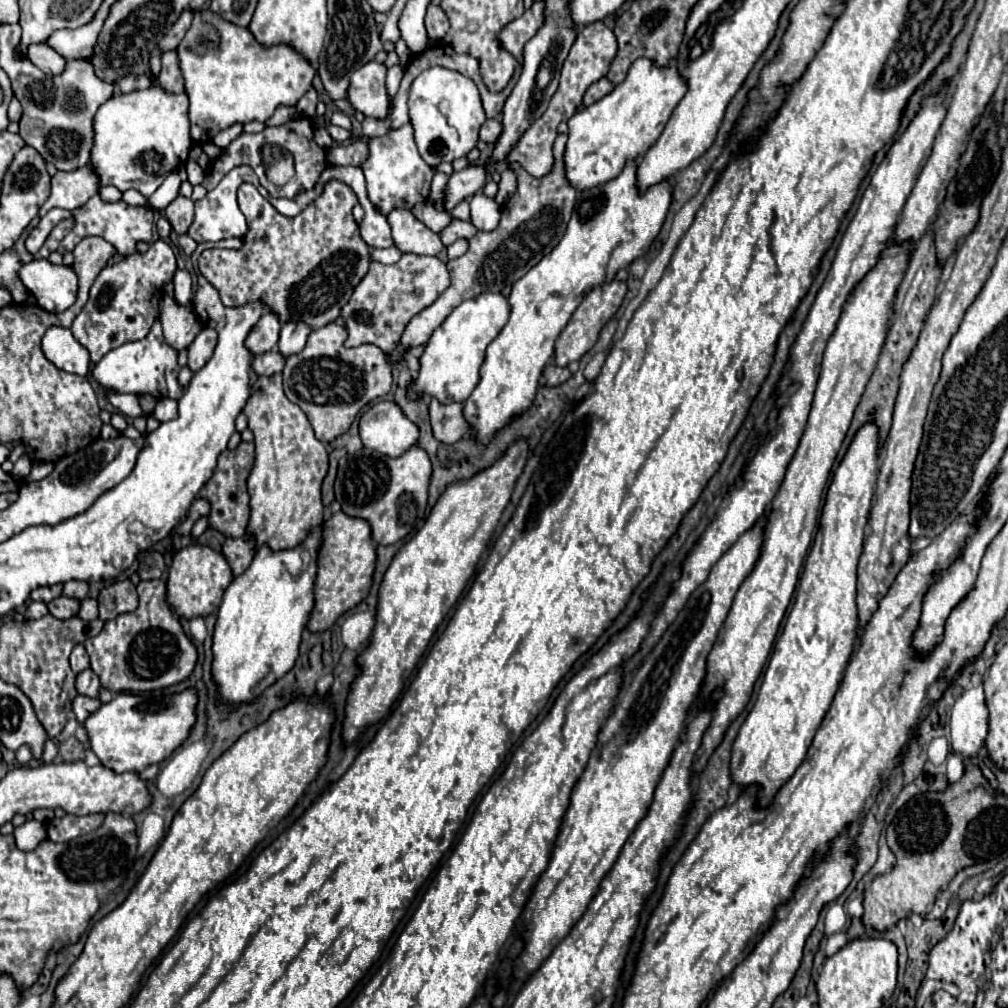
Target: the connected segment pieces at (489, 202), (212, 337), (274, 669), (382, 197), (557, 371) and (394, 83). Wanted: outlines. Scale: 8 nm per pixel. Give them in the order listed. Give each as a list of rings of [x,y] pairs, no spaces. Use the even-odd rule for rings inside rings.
[[[478,191],[472,201],[470,201],[470,221],[482,229],[482,231],[492,231],[498,227],[498,221],[500,221],[500,205],[492,199],[492,197],[486,197],[482,191]]]
[[[204,327],[196,335],[196,339],[192,341],[192,345],[188,349],[188,367],[192,371],[198,371],[212,357],[212,351],[216,347],[216,339],[218,339],[218,333],[212,327]]]
[[[324,523],[314,527],[308,537],[292,547],[292,549],[282,549],[282,551],[272,551],[268,543],[264,543],[250,567],[234,577],[234,581],[228,585],[224,591],[222,605],[218,609],[218,619],[214,627],[214,663],[212,663],[212,675],[214,681],[220,687],[220,697],[230,701],[230,703],[242,703],[242,701],[254,701],[262,689],[270,687],[274,681],[284,677],[296,663],[298,653],[300,653],[300,641],[302,641],[302,631],[308,625],[310,613],[314,609],[314,583],[318,575],[318,549],[322,545],[324,537]]]
[[[404,125],[400,129],[388,131],[382,137],[368,139],[368,157],[362,163],[362,169],[366,175],[368,199],[382,215],[388,215],[394,209],[412,209],[430,195],[434,169],[420,157],[414,143],[412,125]]]
[[[548,363],[544,367],[544,381],[546,385],[560,385],[564,383],[566,379],[570,379],[570,369],[568,367],[558,367],[556,363]]]
[[[400,65],[396,67],[390,67],[388,69],[388,77],[386,77],[386,87],[388,87],[388,95],[394,97],[398,87],[400,87],[400,81],[402,81],[402,75],[404,75],[404,69]]]

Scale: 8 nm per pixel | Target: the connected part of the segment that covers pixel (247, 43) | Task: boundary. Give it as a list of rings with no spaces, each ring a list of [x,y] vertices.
[[[210,9],[196,11],[192,27],[188,29],[182,45],[178,47],[178,57],[184,73],[186,93],[190,97],[192,141],[202,145],[212,141],[216,133],[230,127],[232,123],[250,123],[254,119],[268,121],[278,109],[278,105],[294,107],[302,99],[302,95],[312,89],[312,81],[316,77],[314,65],[304,59],[304,55],[290,43],[276,43],[266,47],[254,39],[248,27],[234,25]]]

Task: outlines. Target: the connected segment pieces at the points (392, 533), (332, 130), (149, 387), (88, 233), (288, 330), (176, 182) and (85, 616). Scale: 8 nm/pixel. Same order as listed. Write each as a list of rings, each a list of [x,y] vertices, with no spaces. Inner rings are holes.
[[[414,445],[404,455],[396,457],[396,459],[386,457],[372,449],[362,449],[356,455],[342,457],[338,467],[340,467],[340,471],[338,471],[338,477],[334,483],[336,501],[342,505],[342,511],[346,515],[362,517],[372,525],[372,537],[378,545],[392,545],[422,525],[422,519],[426,513],[426,503],[428,503],[430,477],[432,477],[432,463],[430,463],[428,453],[422,447]]]
[[[328,125],[328,133],[330,133],[330,137],[332,137],[334,141],[338,141],[338,143],[346,143],[346,141],[352,139],[352,133],[350,133],[348,129],[342,129],[342,127]]]
[[[156,321],[152,325],[152,331],[144,339],[126,343],[106,353],[106,357],[102,357],[102,361],[94,367],[94,377],[104,389],[134,393],[134,395],[148,393],[148,395],[154,395],[156,399],[162,399],[162,397],[180,399],[184,393],[184,387],[178,381],[178,371],[180,371],[178,351],[172,345],[168,345],[162,333],[162,323]]]
[[[94,195],[86,205],[82,205],[80,209],[74,209],[72,217],[74,217],[74,227],[62,239],[62,243],[58,247],[60,253],[72,251],[84,237],[92,237],[92,235],[98,235],[98,237],[106,239],[108,243],[112,243],[120,255],[130,255],[130,253],[136,251],[136,243],[138,241],[150,241],[152,239],[154,213],[152,213],[152,207],[148,207],[148,205],[144,205],[144,207],[130,207],[124,201],[106,203],[106,201],[100,199],[100,195]]]
[[[288,321],[282,325],[280,331],[280,341],[278,341],[278,351],[288,357],[294,353],[300,353],[306,345],[306,339],[310,335],[312,327],[304,321]]]
[[[182,165],[182,167],[178,167],[176,171],[172,171],[166,179],[164,179],[164,183],[154,191],[154,195],[150,195],[150,205],[152,207],[156,207],[156,209],[164,209],[164,207],[168,207],[178,195],[180,195],[180,185],[182,185],[182,181],[186,181],[188,179],[188,175],[186,175],[186,167]]]
[[[84,599],[80,603],[78,617],[82,621],[94,621],[94,619],[98,619],[98,603],[96,603],[96,599]]]

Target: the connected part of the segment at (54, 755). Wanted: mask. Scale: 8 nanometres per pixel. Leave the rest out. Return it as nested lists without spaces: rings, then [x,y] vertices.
[[[46,739],[46,743],[44,743],[44,753],[42,753],[42,759],[44,759],[44,763],[58,761],[58,745],[56,745],[52,739]]]

